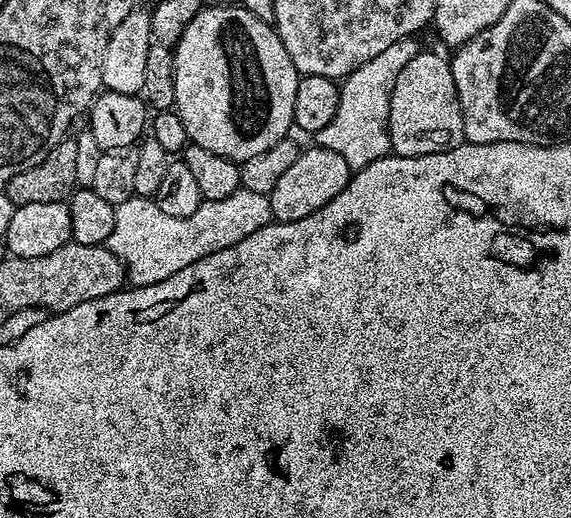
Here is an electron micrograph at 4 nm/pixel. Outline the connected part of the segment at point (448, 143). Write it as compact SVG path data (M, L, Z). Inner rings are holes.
M421 51L395 80L389 107L391 147L396 157L420 157L448 153L464 144L463 112L453 81L450 60L439 53Z

